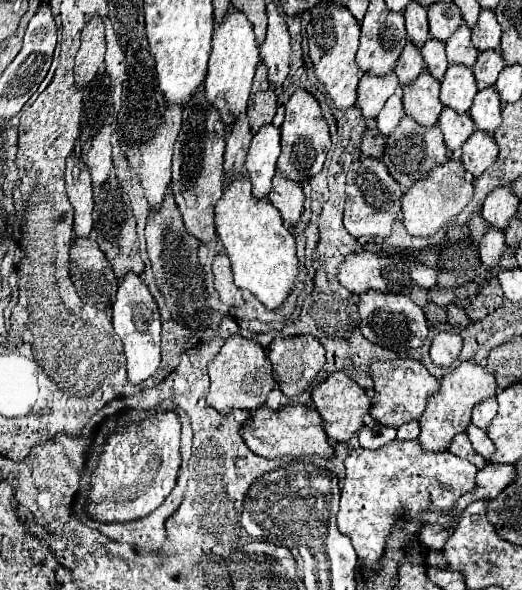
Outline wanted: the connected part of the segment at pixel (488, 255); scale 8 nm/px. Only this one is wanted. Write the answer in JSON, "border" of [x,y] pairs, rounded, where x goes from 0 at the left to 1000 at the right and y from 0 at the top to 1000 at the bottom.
{"border":[[[941,386],[921,414],[918,414],[918,431],[921,431],[921,444],[937,454],[937,458],[952,458],[956,451],[956,441],[967,427],[967,397],[960,390],[948,390]]]}

